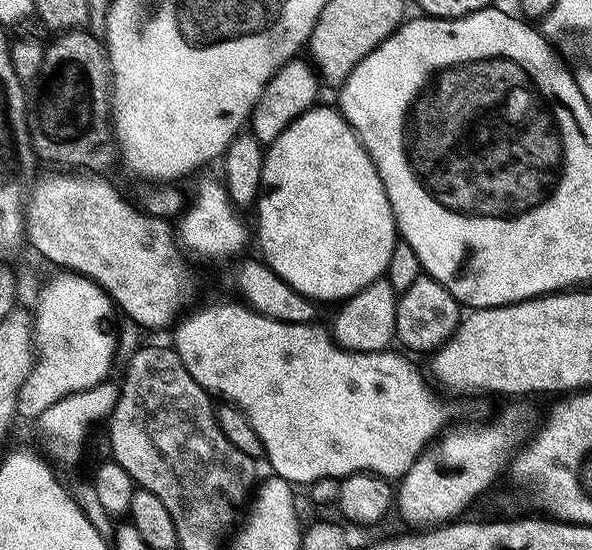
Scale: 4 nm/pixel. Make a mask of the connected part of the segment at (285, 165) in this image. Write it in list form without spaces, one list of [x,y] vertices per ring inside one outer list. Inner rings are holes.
[[[313,106],[306,112],[299,114],[281,134],[268,144],[265,149],[264,174],[262,175],[262,191],[256,201],[256,213],[258,212],[258,244],[262,247],[261,259],[265,260],[268,267],[273,270],[292,290],[298,290],[309,300],[323,302],[322,300],[335,300],[341,302],[350,296],[364,290],[385,273],[388,266],[388,258],[392,258],[392,250],[396,243],[396,229],[394,227],[394,215],[392,206],[388,202],[388,194],[384,190],[384,182],[372,162],[368,158],[368,150],[360,142],[360,138],[352,130],[352,126],[343,118],[337,107],[320,108]]]

